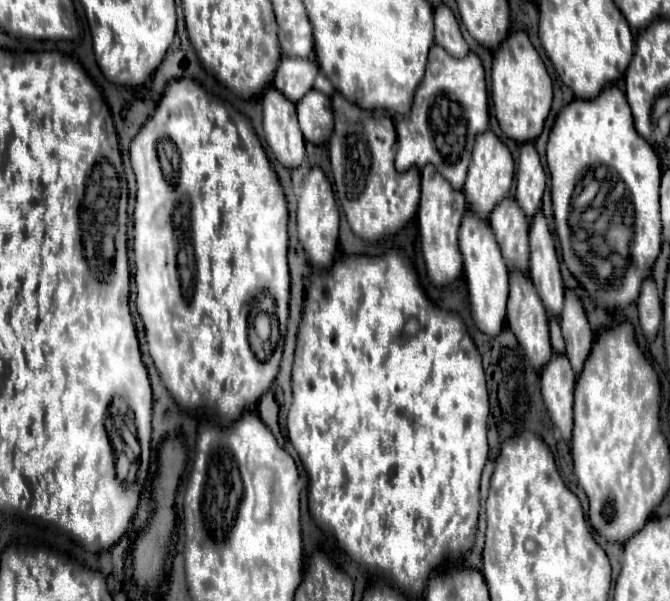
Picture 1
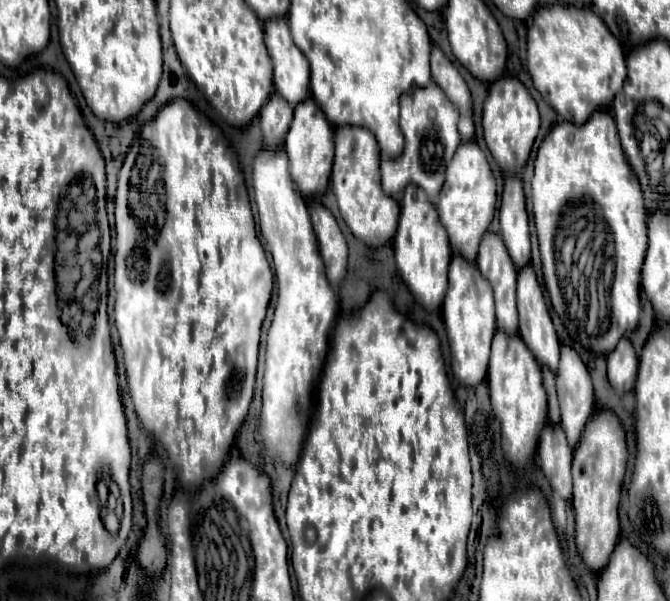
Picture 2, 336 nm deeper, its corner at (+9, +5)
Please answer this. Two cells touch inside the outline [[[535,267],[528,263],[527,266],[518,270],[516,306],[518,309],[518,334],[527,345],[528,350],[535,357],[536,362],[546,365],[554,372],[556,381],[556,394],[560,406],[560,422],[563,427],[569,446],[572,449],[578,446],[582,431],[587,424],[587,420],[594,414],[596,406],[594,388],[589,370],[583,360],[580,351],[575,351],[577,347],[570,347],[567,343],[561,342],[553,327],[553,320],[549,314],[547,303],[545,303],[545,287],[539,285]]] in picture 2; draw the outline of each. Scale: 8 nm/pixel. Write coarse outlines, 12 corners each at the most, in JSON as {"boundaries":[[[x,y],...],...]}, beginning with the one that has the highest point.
{"boundaries":[[[535,267],[518,270],[518,334],[557,372],[560,339]],[[560,342],[554,372],[560,422],[578,446],[596,406],[577,347]]]}

